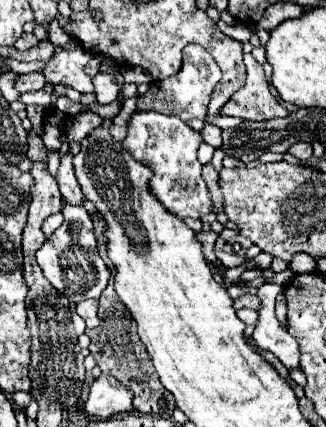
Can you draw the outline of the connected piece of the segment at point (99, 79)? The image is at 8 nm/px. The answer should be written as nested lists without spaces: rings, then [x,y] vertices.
[[[98,72],[94,76],[94,90],[96,90],[96,96],[98,96],[100,104],[110,104],[118,98],[118,84],[116,84],[114,76]]]

